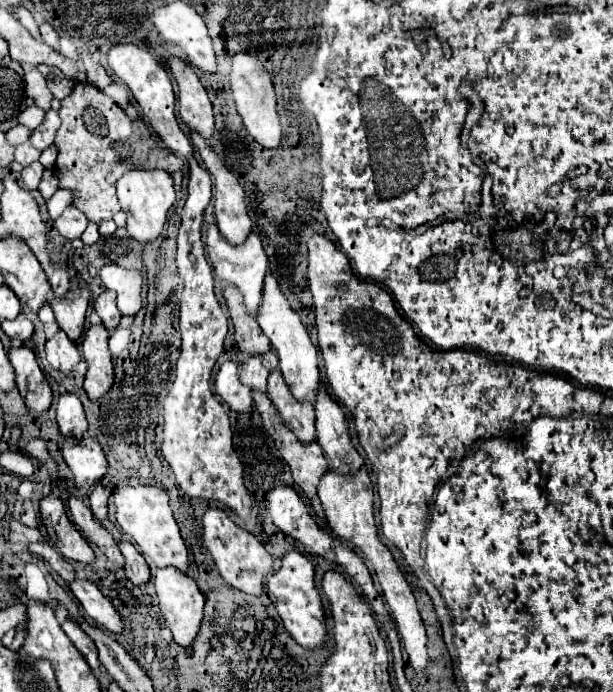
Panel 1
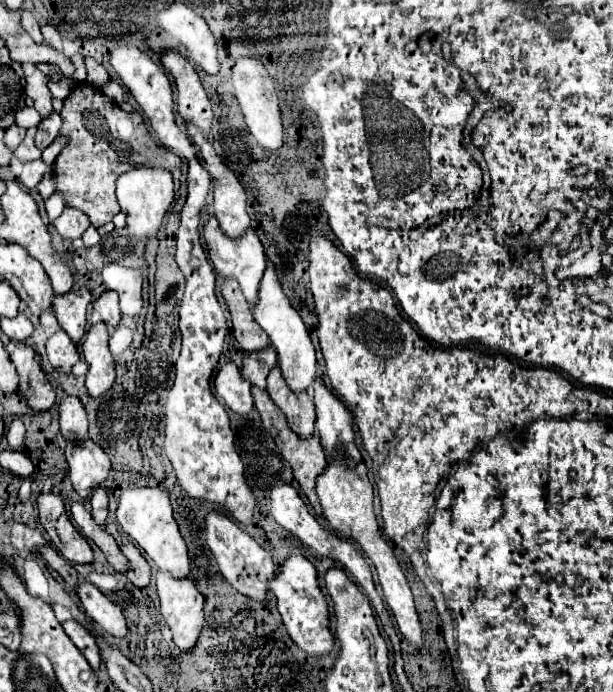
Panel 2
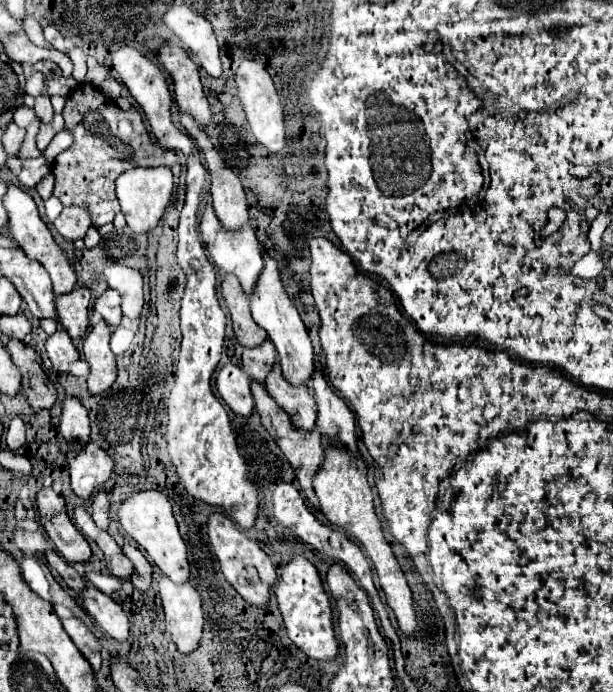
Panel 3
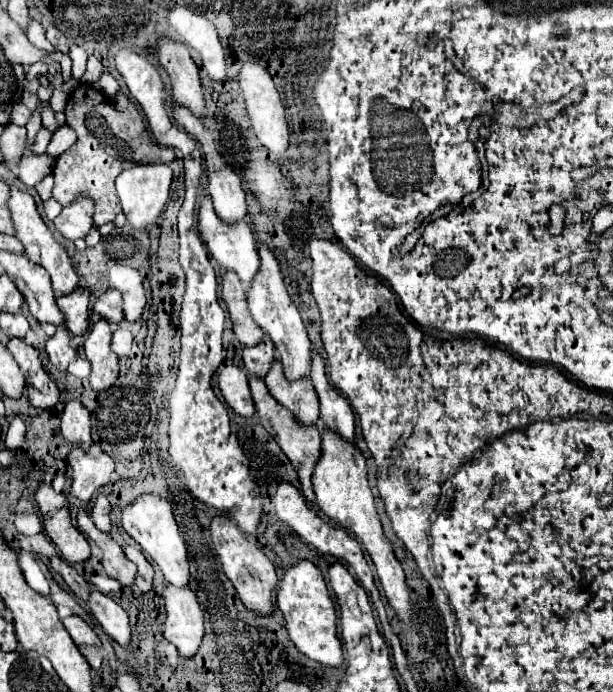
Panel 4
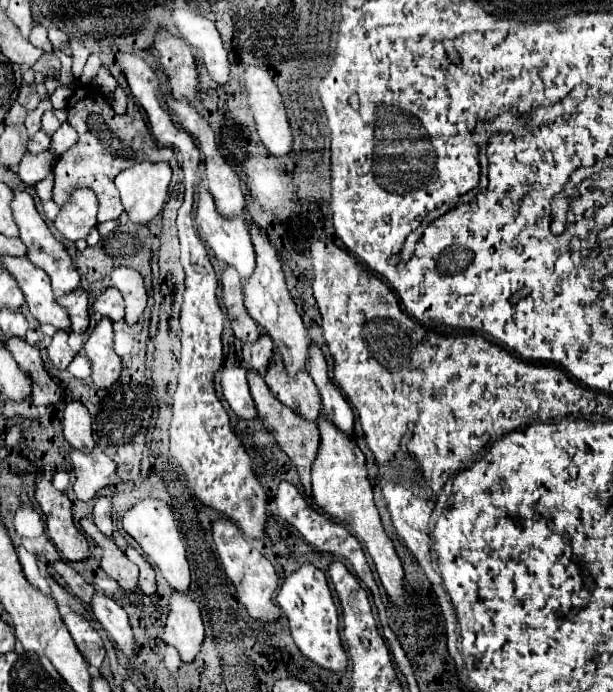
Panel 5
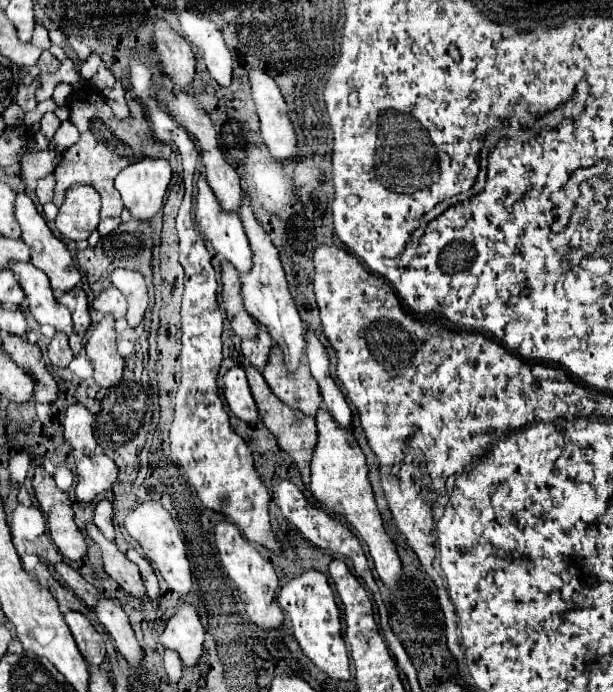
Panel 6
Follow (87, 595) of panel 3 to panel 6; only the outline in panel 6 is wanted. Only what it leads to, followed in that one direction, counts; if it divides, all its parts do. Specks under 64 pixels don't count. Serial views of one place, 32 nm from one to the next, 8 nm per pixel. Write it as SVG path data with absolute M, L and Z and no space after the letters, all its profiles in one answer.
M98 598L100 602L96 604L96 616L98 620L106 626L106 632L112 636L112 640L116 642L120 654L126 658L126 662L132 666L132 668L142 668L142 662L144 662L144 650L140 648L136 636L134 636L134 630L128 622L128 616L126 612L116 606L112 600L108 598Z

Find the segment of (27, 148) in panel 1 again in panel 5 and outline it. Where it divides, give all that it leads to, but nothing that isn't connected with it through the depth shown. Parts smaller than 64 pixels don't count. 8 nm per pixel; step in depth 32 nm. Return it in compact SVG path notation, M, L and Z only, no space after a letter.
M41 100L37 108L33 111L29 111L25 120L25 127L29 131L29 136L33 135L33 131L39 131L41 129L41 117L46 110L52 110L53 106L50 100Z

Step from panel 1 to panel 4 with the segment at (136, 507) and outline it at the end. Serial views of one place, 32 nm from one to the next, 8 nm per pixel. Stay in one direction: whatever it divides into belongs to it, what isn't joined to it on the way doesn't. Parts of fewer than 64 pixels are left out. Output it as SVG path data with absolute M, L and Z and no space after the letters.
M140 496L134 504L122 510L122 528L142 546L146 558L160 568L164 578L174 586L188 586L190 572L188 572L188 554L186 544L178 532L178 524L172 516L172 506L168 500L160 496Z

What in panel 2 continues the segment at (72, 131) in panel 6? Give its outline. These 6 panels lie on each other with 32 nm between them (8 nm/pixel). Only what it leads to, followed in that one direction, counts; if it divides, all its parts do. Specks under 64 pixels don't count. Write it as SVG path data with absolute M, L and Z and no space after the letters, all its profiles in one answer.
M58 136L58 138L42 152L42 160L44 160L48 166L52 166L54 160L56 160L56 156L60 154L60 150L62 150L66 144L68 144L68 138L66 138L66 136Z

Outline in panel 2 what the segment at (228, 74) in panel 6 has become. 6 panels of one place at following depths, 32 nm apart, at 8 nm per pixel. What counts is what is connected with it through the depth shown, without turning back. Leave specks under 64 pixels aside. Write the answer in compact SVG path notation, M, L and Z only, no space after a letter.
M172 4L158 14L158 24L186 48L186 54L194 64L202 66L208 74L218 74L220 62L216 56L216 38L202 16L186 4Z

